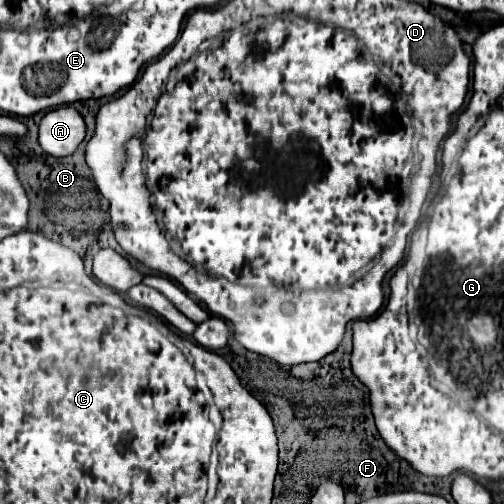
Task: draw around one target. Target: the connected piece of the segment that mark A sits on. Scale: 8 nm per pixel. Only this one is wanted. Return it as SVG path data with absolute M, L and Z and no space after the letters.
M60 106L44 114L38 130L38 144L50 156L72 154L86 136L86 124L72 106Z

